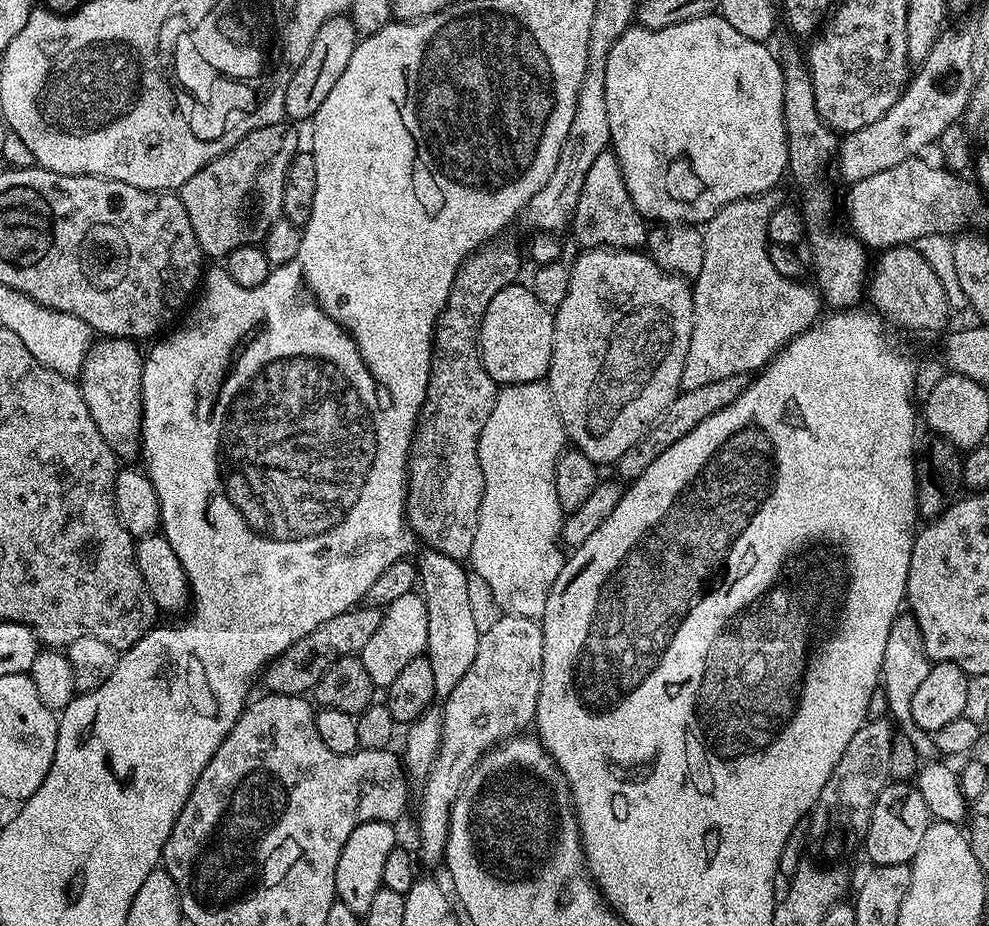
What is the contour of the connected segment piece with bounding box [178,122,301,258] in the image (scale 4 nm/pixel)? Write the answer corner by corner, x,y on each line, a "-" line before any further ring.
281,122
274,126
262,126
248,132
229,152
223,152
214,162
202,166
194,178
190,178
178,190
182,206
186,206
186,214
190,218
190,226
194,226
194,238
198,238
198,246
205,257
220,256
226,258
238,246
259,245
264,236
274,226
274,222
282,216
282,186
286,182
286,170
293,156
301,147
293,125

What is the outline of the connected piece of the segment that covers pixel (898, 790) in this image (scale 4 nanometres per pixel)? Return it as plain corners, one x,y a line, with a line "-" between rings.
890,782
882,794
878,794
878,802
874,802
868,831
862,837
862,848
868,851
873,865
911,864
914,854
918,854
918,846
922,846
922,837
926,834
929,823
926,798
922,798
918,789
908,782

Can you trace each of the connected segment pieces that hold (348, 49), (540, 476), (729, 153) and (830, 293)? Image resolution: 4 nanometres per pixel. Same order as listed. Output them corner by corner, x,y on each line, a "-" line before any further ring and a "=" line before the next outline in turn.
351,15
331,16
326,22
322,22
322,30
314,34
314,46
310,46
310,54
306,54
301,64
295,65
293,72
296,73
289,78
288,84
283,85
284,115
289,121
311,121
318,106
322,106
322,102
326,102
330,95
330,90
334,90
334,82
342,78
342,70
346,70
350,54
354,54
357,43
356,27
=
535,380
529,384
510,384
501,387
496,393
494,410
490,410
490,418
486,418
486,426
482,426
482,434
478,438
478,462
482,466
482,478
484,479
484,493
482,494
482,510
478,510
478,530
474,530
474,546
470,546
470,554
466,557
471,571
490,586
494,592
494,599
498,602
503,615
517,616
518,618
530,618
543,621
546,614
546,598
550,598
550,590
554,590
554,582
558,582
558,574
562,574
566,556
562,551
560,527
564,524
565,511
558,502
558,490
556,489
555,474
558,458
566,450
566,433
564,423
556,409
556,403
552,397
552,391
547,383
=
719,14
703,16
702,18
694,18
690,22
678,22
674,26
666,26
662,30
650,30
639,26
629,26
626,31
619,36
614,42
614,46
610,50
607,58
606,70
604,71
604,81
606,82
606,110
610,114
610,141
611,147
616,153
618,162
622,166
622,178
626,178
626,190
630,190
630,198
634,202
634,206
648,222
659,222
662,224
690,224
693,226
703,226
708,223
710,218
714,218
714,214
718,214
718,210
722,210
722,206
726,206
730,202
738,202
747,196
763,196
771,193
772,188
779,182
788,172
788,135
786,134
786,126
784,125
784,69
781,61
772,57
772,52
768,49
767,43
759,44
750,38
742,38
742,34
738,34
738,30
734,30
734,26
730,26
730,22
726,22
724,17
=
808,188
805,190
804,192
804,204
802,203
802,211
804,214
804,226
806,229
806,240
807,243
812,243
812,256
811,256
811,252
810,252
810,260
811,263
814,265
814,276
815,276
815,272
816,272
816,280
815,283
818,285
818,291
822,297
823,303
825,305
829,304
829,309
832,310
851,310
855,307
857,307
857,305
859,305
861,303
860,299
863,298
865,299
866,296
866,285
869,283
870,280
870,256
869,253
866,251
865,247
863,244
860,243
859,240
856,239
855,236
849,234
847,231
844,232
827,232
827,228
828,228
828,215
831,214
832,212
832,196
830,193
827,192
826,189
824,188

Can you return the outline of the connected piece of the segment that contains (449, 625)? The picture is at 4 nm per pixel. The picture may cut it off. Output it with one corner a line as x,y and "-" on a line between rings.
427,546
417,553
416,565
420,592
427,608
425,653
433,671
436,695
447,698
450,690
454,690
454,686
458,686
463,675
470,670
480,641
480,634
473,621
470,598
468,598
469,573
461,561

